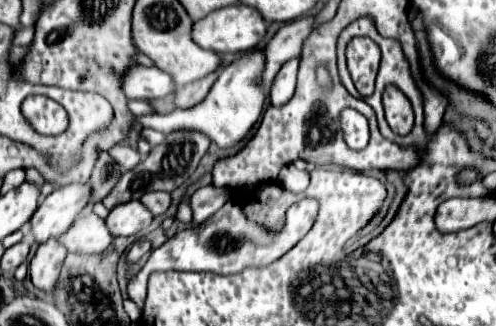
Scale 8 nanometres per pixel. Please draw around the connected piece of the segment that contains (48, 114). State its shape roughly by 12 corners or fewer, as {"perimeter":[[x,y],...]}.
{"perimeter":[[27,97],[21,111],[39,135],[67,129],[67,111],[49,97]]}

